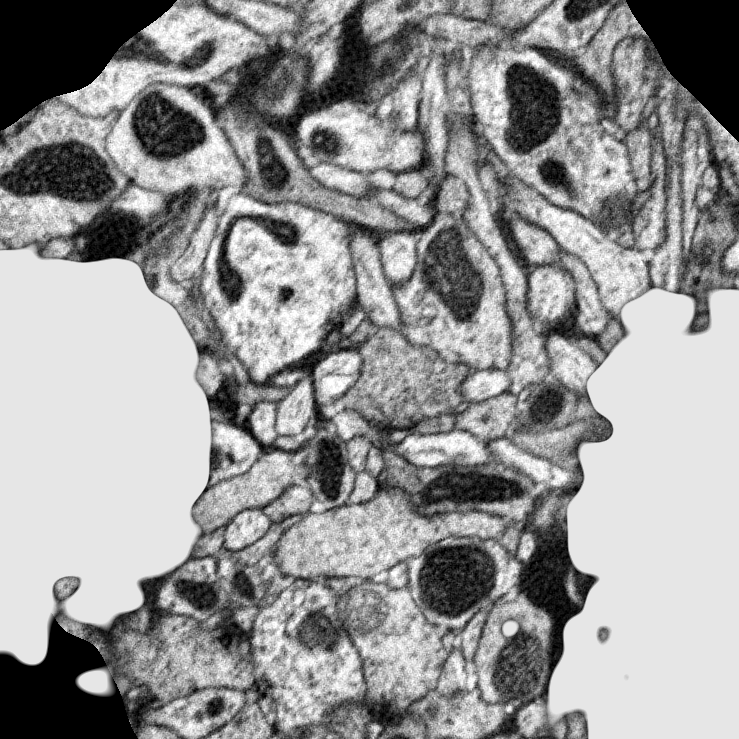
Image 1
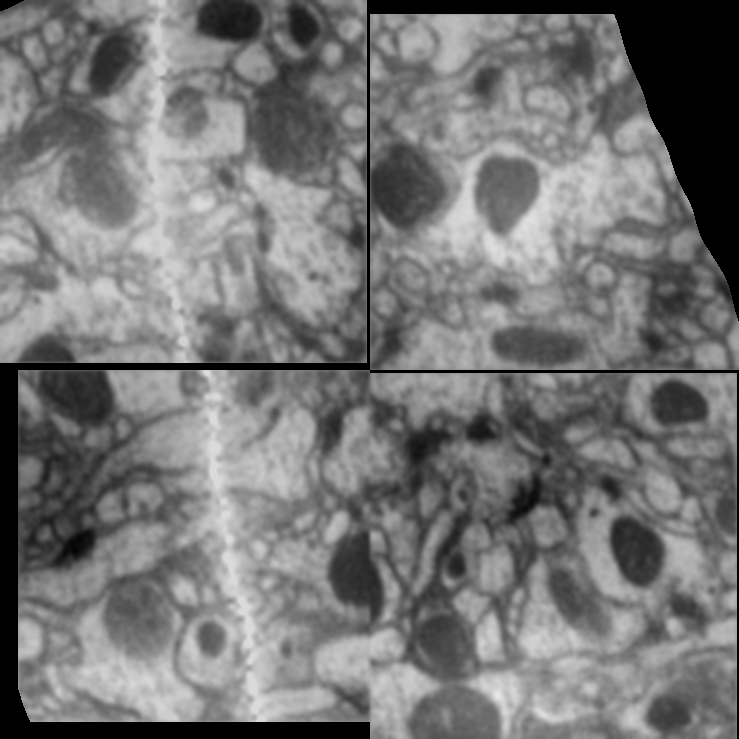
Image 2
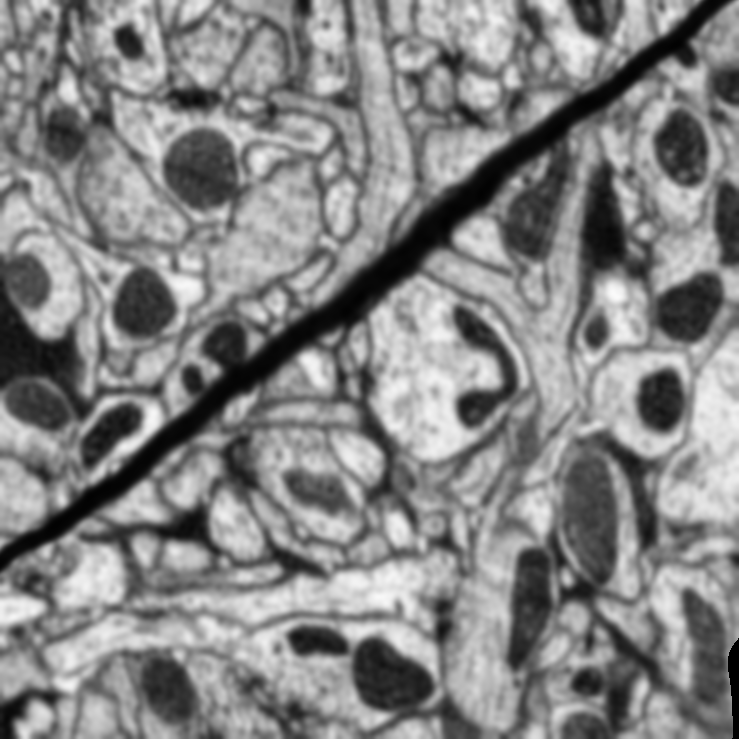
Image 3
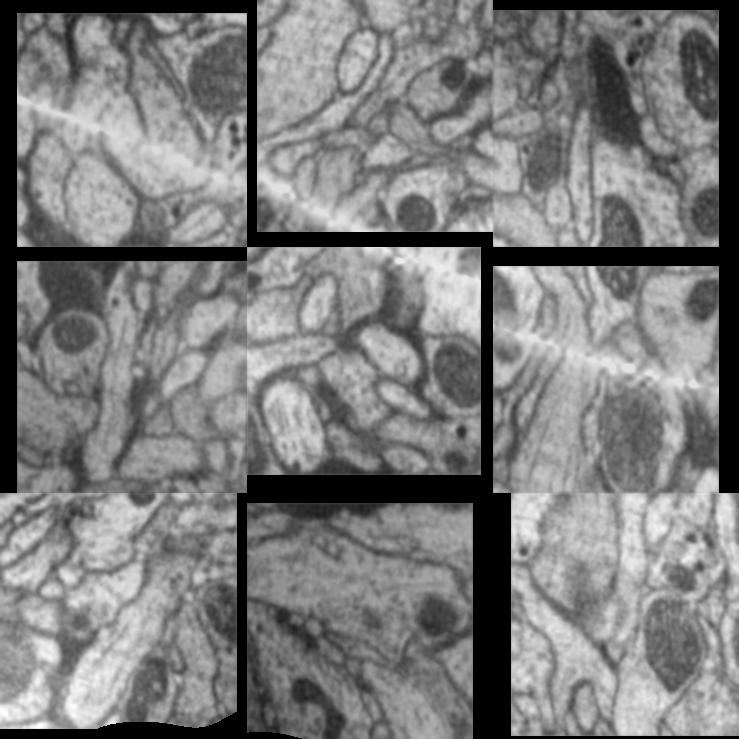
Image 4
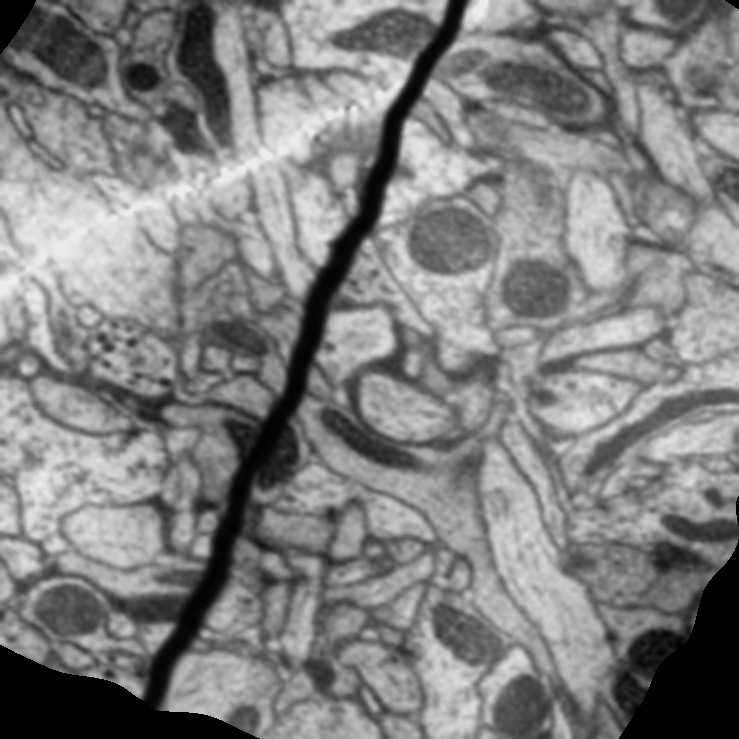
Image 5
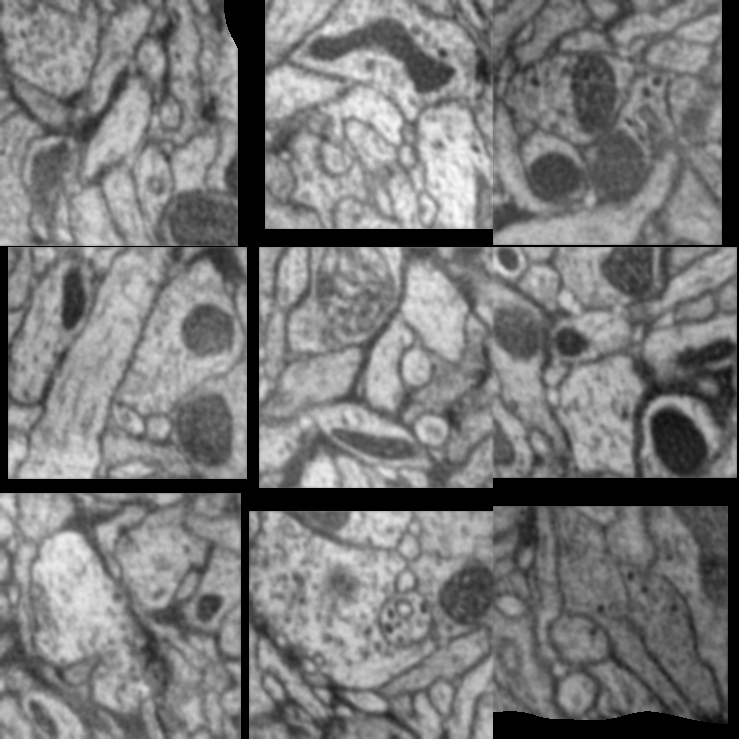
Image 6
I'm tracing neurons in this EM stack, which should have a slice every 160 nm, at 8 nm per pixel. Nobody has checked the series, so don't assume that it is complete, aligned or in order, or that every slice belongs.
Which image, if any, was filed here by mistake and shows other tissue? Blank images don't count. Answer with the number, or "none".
2

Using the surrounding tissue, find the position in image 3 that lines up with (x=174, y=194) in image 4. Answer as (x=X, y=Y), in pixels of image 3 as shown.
(x=128, y=269)

